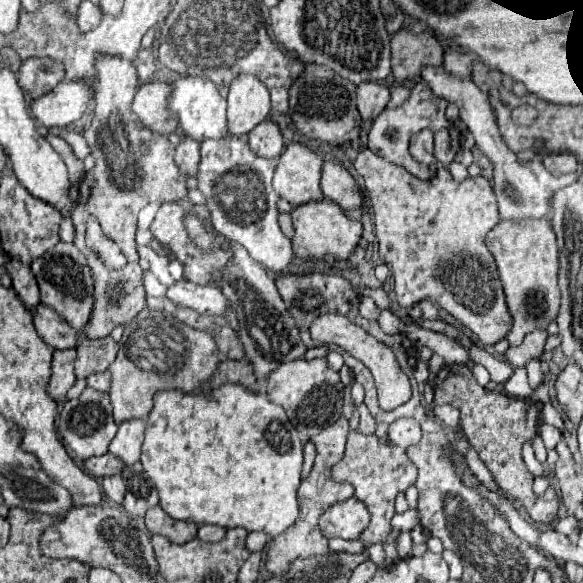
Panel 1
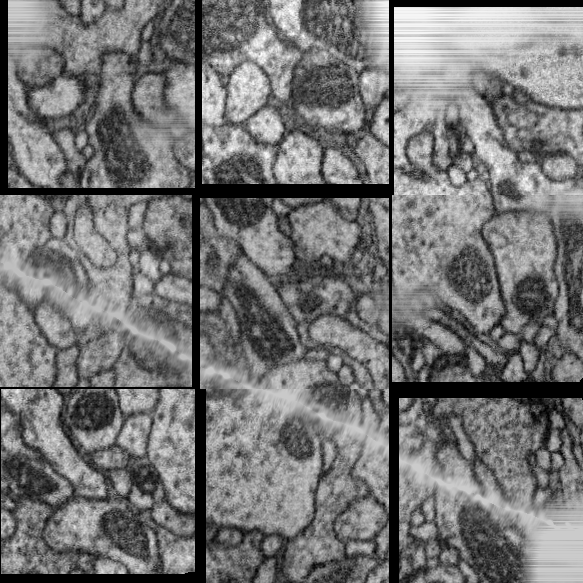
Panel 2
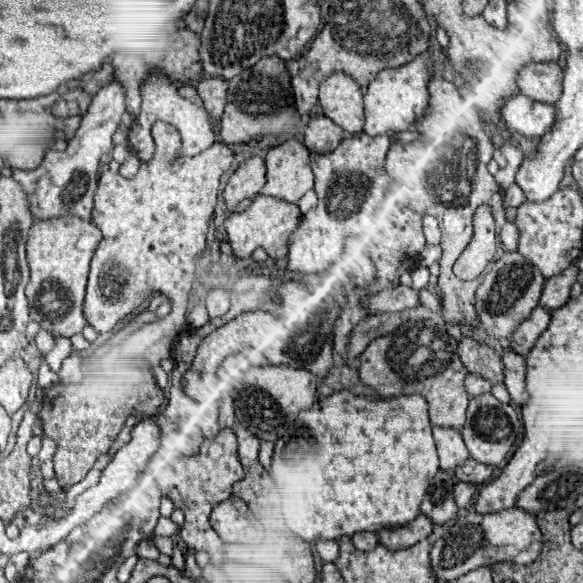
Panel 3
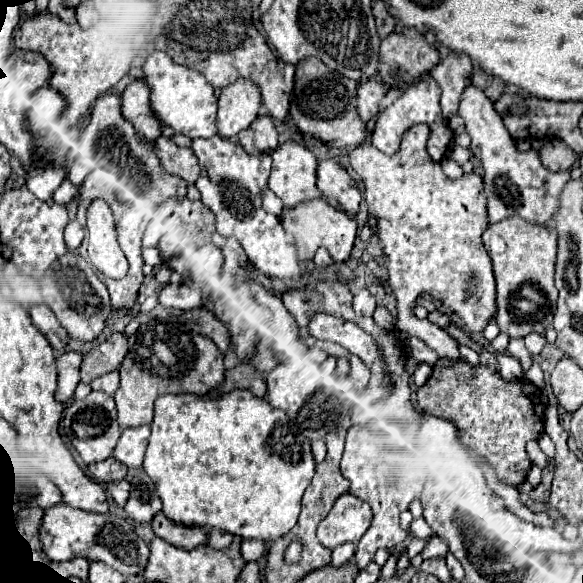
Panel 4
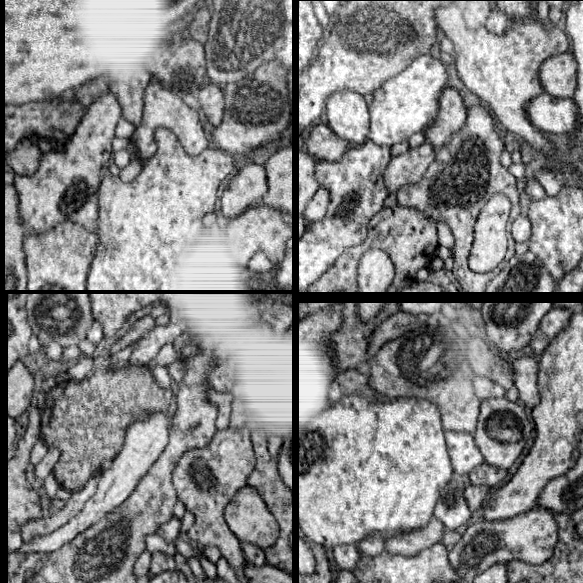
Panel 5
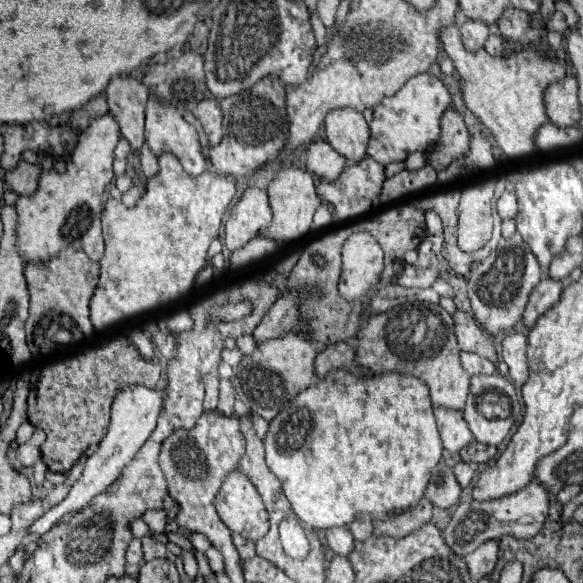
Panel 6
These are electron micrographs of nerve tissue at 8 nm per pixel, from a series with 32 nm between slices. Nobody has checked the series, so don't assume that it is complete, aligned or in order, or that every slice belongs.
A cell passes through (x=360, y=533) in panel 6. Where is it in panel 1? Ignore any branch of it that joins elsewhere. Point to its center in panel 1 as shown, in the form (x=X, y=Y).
(x=208, y=533)

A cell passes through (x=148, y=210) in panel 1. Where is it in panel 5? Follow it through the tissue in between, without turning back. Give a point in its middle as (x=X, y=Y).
(x=443, y=234)

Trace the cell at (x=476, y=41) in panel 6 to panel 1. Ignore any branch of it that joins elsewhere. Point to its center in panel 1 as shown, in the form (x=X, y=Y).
(x=112, y=3)

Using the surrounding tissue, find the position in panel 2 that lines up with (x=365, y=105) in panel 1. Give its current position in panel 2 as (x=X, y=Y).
(x=366, y=91)

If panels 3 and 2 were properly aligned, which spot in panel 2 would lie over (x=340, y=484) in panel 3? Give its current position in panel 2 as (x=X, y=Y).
(x=255, y=480)

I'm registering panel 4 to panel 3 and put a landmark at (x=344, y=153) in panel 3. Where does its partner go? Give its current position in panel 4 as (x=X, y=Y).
(x=238, y=154)

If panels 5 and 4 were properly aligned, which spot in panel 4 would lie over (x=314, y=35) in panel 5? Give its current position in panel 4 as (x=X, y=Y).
(x=270, y=29)

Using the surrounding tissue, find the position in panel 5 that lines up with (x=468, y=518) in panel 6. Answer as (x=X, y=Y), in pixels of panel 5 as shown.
(x=478, y=540)

